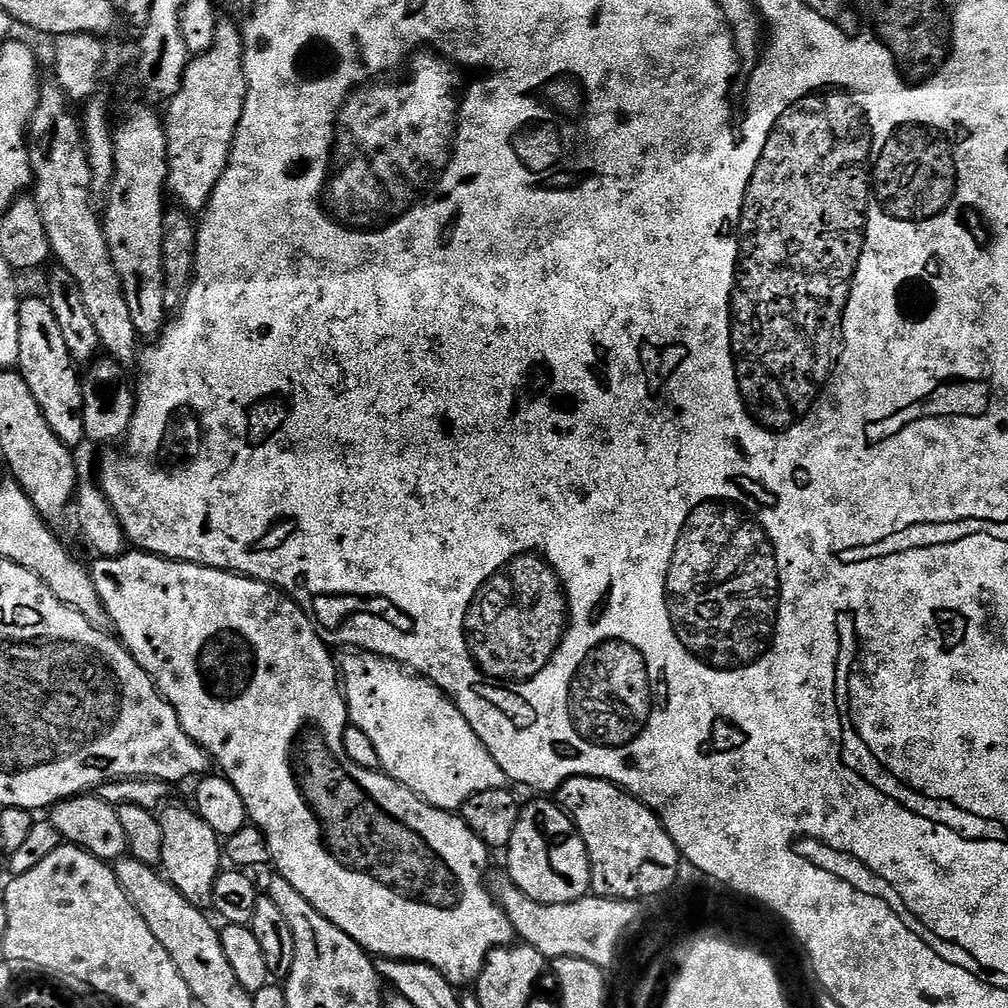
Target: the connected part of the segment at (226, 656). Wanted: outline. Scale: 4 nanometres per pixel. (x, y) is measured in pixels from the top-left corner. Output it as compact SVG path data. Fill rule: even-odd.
M128 550L118 556L106 556L93 561L93 564L90 564L92 581L106 606L111 625L114 628L116 626L114 630L120 643L156 683L160 695L178 714L182 730L186 730L186 734L194 738L194 742L214 761L215 767L216 764L220 767L217 769L232 783L234 790L242 794L249 821L258 818L258 812L272 812L270 816L274 816L274 832L280 832L288 840L288 846L292 846L280 848L278 840L268 839L271 863L280 871L277 872L279 879L290 882L290 886L294 886L294 890L298 890L298 894L302 894L302 898L306 898L306 902L310 902L314 910L334 922L338 930L350 934L350 938L354 938L354 942L358 942L364 951L373 957L384 960L413 960L419 964L428 964L440 971L454 986L475 985L490 953L495 948L509 947L517 939L516 930L505 914L504 907L493 896L486 876L484 880L490 849L482 842L482 838L478 838L478 834L474 834L474 830L470 830L463 815L430 806L418 794L414 794L394 778L385 776L383 771L365 766L359 760L352 760L350 754L346 754L344 735L350 727L348 701L344 699L337 661L328 653L331 652L329 645L325 644L324 637L312 617L289 593L280 591L274 584L255 580L253 576L242 576L239 572L223 572L185 560L167 560L164 556L153 556L151 552L139 550Z

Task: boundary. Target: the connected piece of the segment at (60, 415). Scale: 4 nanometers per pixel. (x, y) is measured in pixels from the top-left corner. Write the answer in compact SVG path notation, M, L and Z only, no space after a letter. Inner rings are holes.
M43 295L32 296L20 301L20 362L18 371L24 377L26 386L30 386L30 394L38 398L38 406L42 406L42 412L46 422L50 422L50 428L54 434L69 448L79 449L80 443L85 443L84 434L84 385L78 365L72 359L70 349L66 347L66 338L62 334L62 326L58 326L58 318L54 318L54 310L48 304Z

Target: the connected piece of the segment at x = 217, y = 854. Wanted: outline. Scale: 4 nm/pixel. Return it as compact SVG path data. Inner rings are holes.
M165 807L159 813L162 826L162 872L191 904L204 910L211 905L216 877L222 871L222 840L191 807L172 807Z

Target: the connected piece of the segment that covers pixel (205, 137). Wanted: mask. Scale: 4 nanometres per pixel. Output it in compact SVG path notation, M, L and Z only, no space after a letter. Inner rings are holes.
M221 19L216 25L216 34L214 36L214 46L208 52L201 52L193 55L188 61L184 77L180 83L180 88L167 101L168 116L163 117L164 133L168 139L168 183L166 185L167 191L170 193L177 205L183 207L184 211L189 214L200 214L205 211L212 197L214 186L218 186L218 182L222 178L222 174L228 165L228 159L232 157L232 143L236 137L236 131L240 128L240 119L244 113L244 100L248 97L248 83L246 82L246 70L244 69L244 34L239 23L231 24L230 21Z

